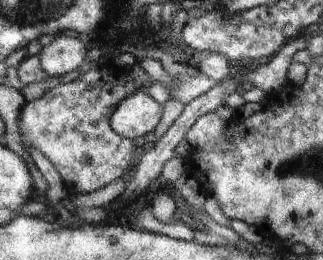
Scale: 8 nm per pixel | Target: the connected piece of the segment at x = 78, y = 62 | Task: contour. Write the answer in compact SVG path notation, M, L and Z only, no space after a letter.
M62 33L55 37L50 46L40 53L42 66L50 77L62 77L76 72L86 62L88 48L80 39L80 34Z

